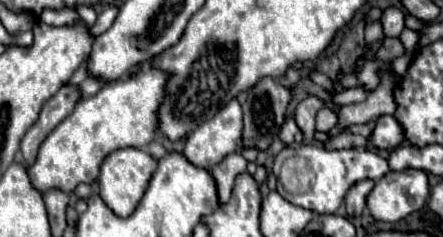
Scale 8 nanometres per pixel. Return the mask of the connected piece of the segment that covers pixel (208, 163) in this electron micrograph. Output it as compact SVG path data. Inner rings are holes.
M231 99L225 107L221 107L215 117L201 123L185 143L183 155L197 163L197 167L205 167L211 171L227 153L237 151L243 133L243 117L241 105L237 99Z

